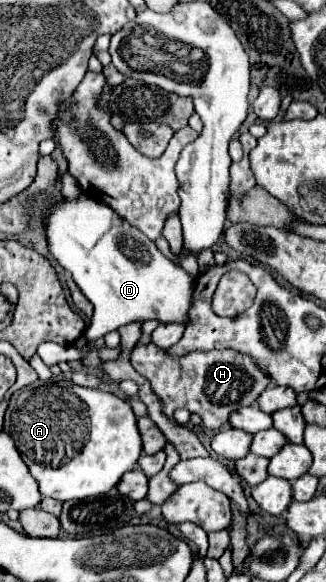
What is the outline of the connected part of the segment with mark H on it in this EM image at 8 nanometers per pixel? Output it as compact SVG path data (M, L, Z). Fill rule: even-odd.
M138 343L132 349L132 367L150 381L152 391L162 399L166 417L178 407L198 413L206 429L220 429L228 415L240 407L252 405L258 401L260 393L270 385L270 379L252 357L244 353L234 353L232 349L212 349L212 351L192 351L186 357L172 359L162 353L154 343Z

